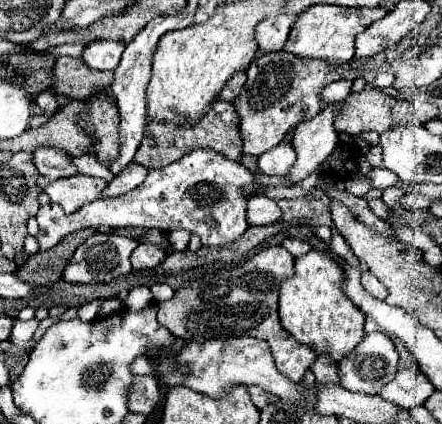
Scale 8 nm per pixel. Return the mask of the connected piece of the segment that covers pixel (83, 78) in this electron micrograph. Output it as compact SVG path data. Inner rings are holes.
M58 57L54 71L54 89L70 99L88 99L96 91L112 85L112 71L88 69L82 59Z

